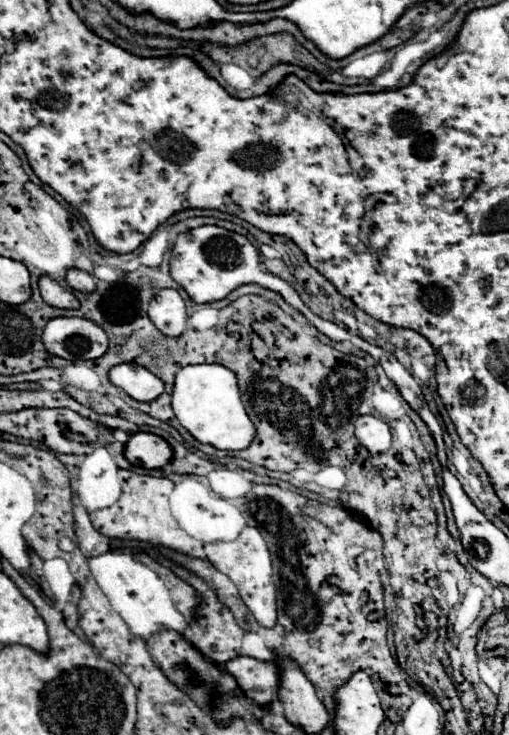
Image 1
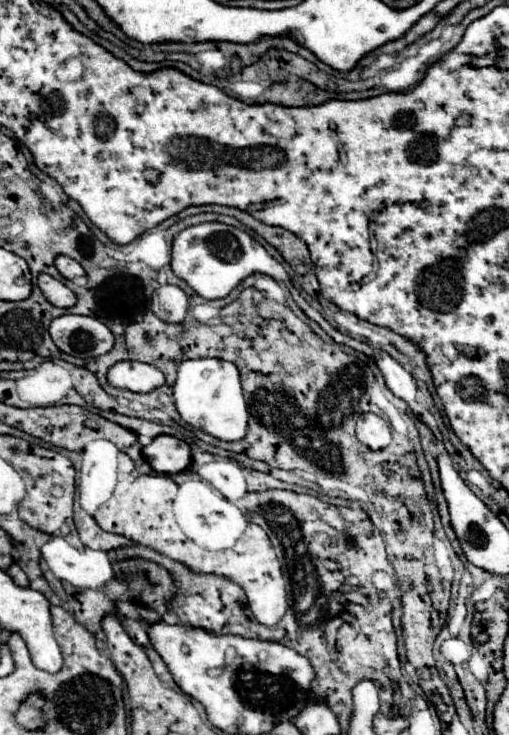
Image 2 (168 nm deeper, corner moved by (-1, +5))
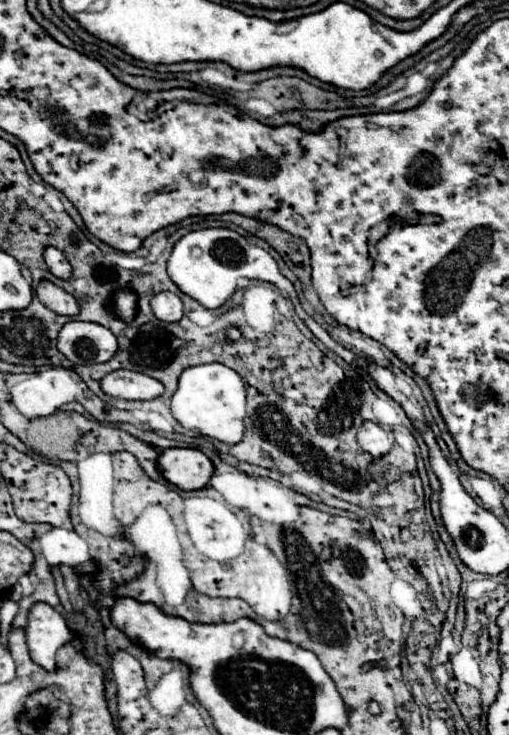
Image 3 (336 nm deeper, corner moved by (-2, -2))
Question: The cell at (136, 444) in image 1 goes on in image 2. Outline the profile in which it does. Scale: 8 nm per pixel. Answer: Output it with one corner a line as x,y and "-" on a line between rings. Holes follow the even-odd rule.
156,436
152,444
144,446
142,450
144,460
152,466
154,472
162,474
178,474
184,472
192,464
190,446
184,440
174,436

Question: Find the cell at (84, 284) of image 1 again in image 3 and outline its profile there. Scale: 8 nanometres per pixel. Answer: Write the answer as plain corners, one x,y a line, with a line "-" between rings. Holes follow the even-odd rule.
47,247
43,257
45,257
45,263
47,263
47,269
55,277
59,277
59,279
71,279
71,265
69,265
69,261
65,259
65,255
59,249

